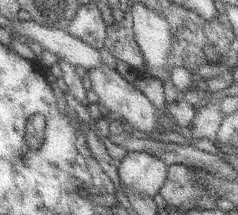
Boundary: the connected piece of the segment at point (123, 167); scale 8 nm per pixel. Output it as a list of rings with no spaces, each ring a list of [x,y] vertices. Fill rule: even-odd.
[[[146,152],[127,153],[116,166],[120,187],[151,198],[163,184],[167,167],[162,160]]]

